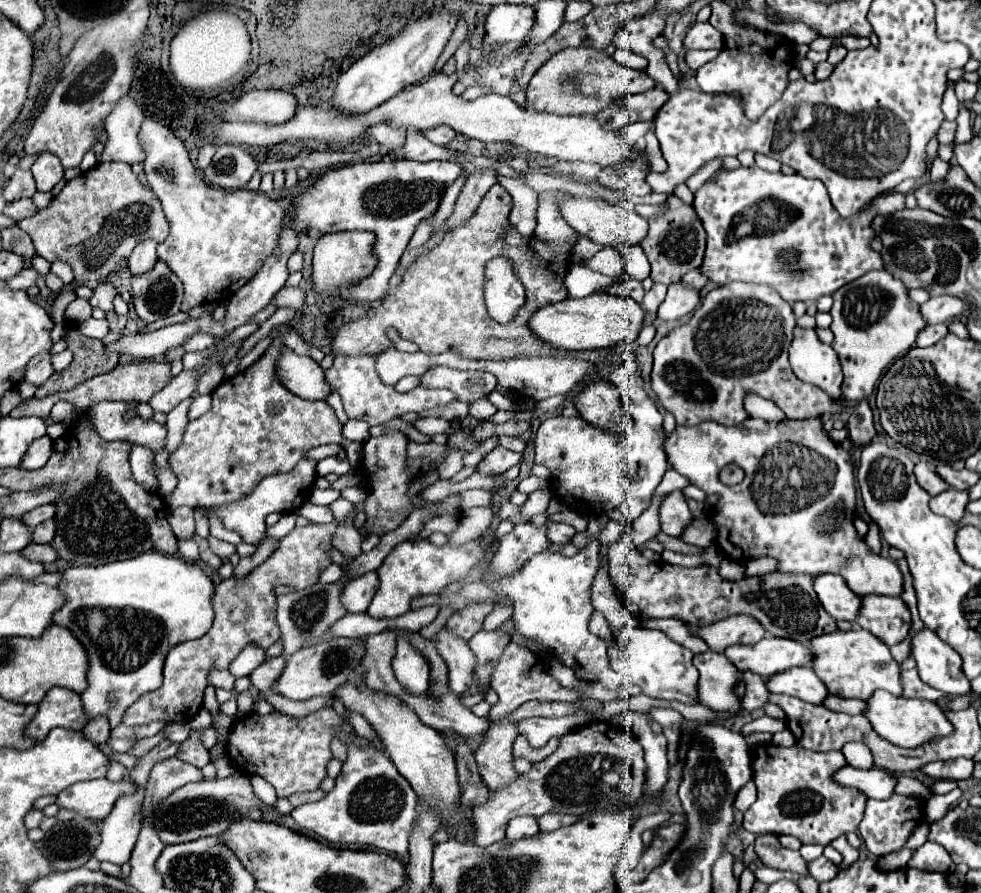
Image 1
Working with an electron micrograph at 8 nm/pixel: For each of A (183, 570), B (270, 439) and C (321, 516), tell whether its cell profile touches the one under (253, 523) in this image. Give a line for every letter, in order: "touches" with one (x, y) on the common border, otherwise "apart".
A: apart
B: touches (258, 483)
C: touches (301, 505)

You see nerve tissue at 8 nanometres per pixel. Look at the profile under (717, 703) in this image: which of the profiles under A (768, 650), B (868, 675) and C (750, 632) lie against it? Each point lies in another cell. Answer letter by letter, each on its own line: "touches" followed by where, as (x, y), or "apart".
A: touches (732, 662)
B: apart
C: touches (716, 651)

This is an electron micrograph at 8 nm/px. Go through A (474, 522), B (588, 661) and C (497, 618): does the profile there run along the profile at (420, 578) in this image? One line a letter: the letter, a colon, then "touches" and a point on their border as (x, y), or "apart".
A: touches (462, 544)
B: touches (422, 595)
C: apart

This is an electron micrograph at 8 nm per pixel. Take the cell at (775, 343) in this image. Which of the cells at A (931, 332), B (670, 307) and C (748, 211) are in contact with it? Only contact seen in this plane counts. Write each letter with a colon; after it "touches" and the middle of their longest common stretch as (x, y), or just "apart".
A: apart
B: touches (694, 309)
C: touches (759, 283)

